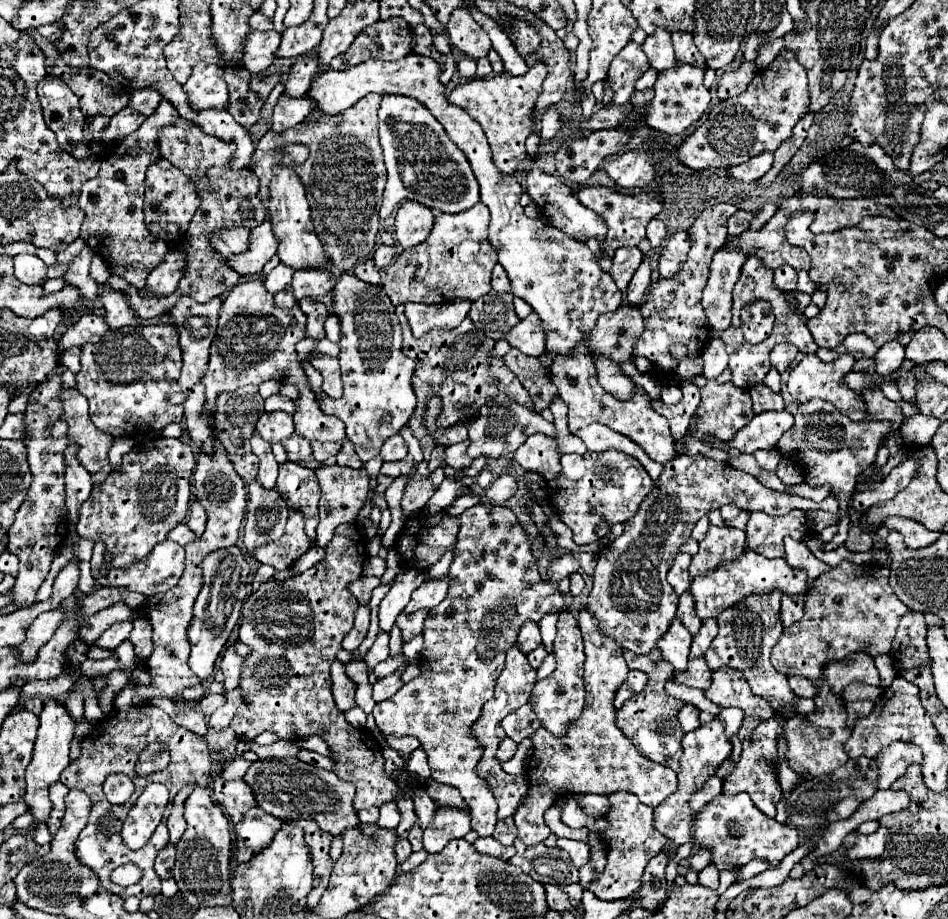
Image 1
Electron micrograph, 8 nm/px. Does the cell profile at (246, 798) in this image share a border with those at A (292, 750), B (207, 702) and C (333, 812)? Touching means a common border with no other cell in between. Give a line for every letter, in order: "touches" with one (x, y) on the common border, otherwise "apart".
A: apart
B: apart
C: touches (252, 790)

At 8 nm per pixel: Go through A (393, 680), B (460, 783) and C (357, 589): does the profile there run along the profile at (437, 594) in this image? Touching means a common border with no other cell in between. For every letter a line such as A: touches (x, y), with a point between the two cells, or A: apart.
A: apart
B: touches (447, 594)
C: apart

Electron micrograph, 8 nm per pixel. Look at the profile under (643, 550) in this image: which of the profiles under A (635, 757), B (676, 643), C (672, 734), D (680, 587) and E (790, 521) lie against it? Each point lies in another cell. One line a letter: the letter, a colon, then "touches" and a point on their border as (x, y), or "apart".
A: touches (600, 628)
B: touches (666, 631)
C: touches (638, 653)
D: touches (667, 578)
E: touches (778, 515)

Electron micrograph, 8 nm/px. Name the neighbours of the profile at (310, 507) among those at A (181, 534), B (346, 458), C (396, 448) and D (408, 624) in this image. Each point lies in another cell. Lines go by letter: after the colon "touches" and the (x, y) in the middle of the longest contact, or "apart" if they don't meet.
A: apart
B: apart
C: apart
D: apart

